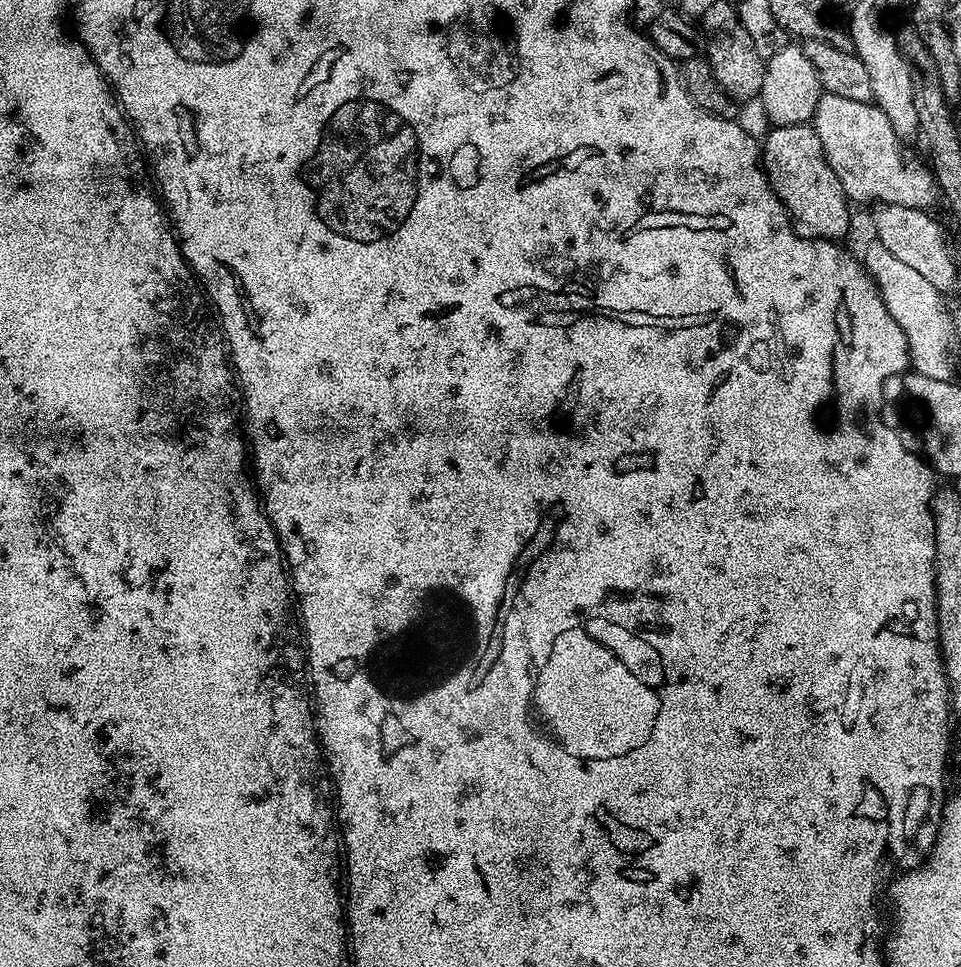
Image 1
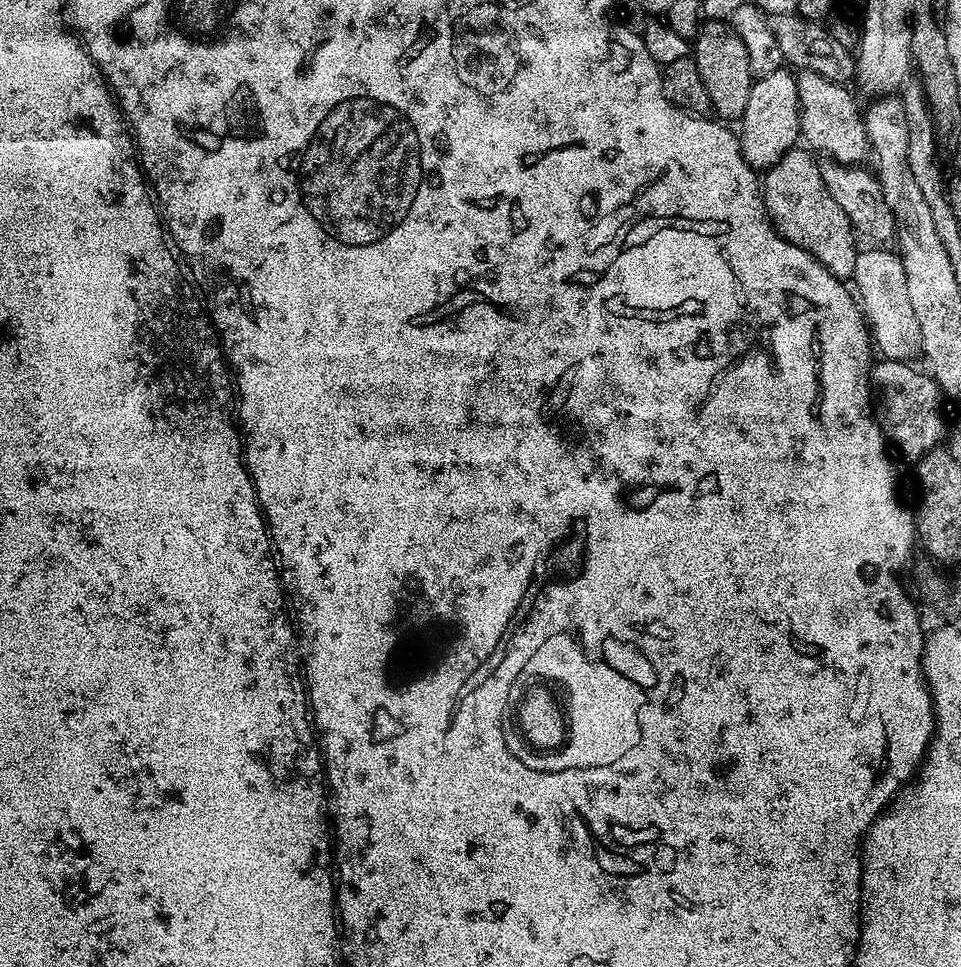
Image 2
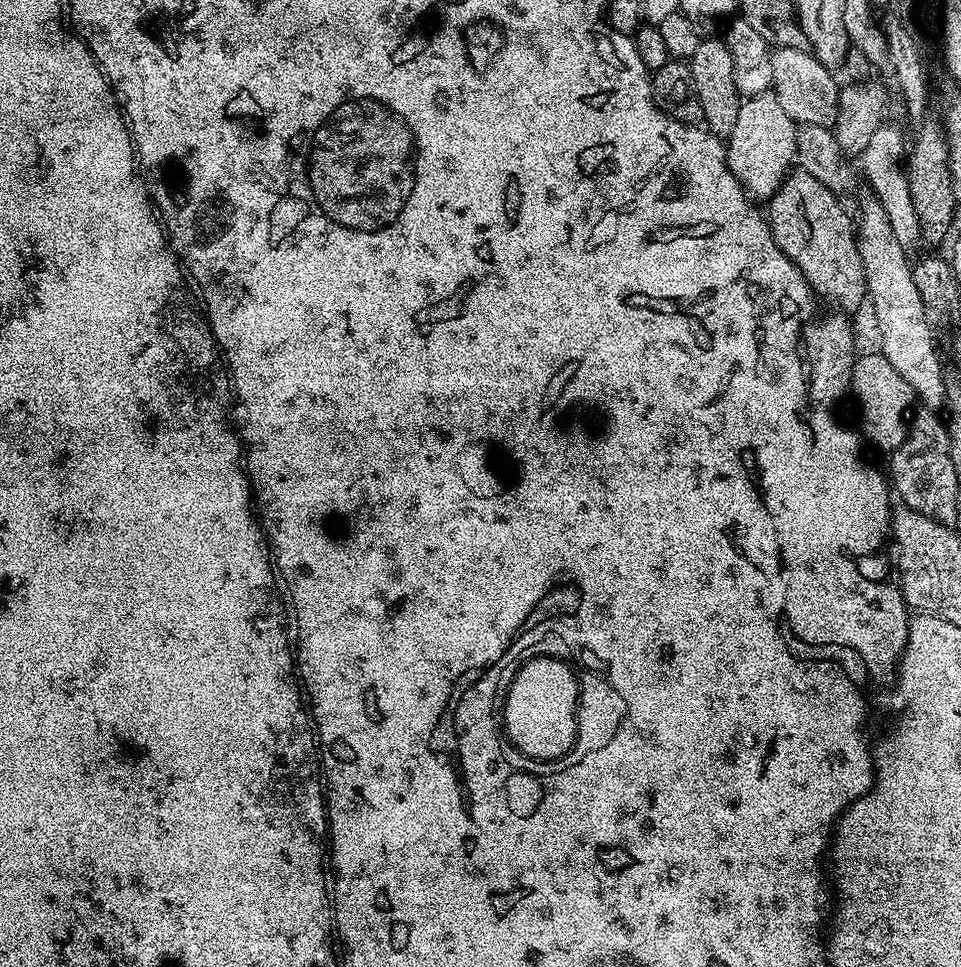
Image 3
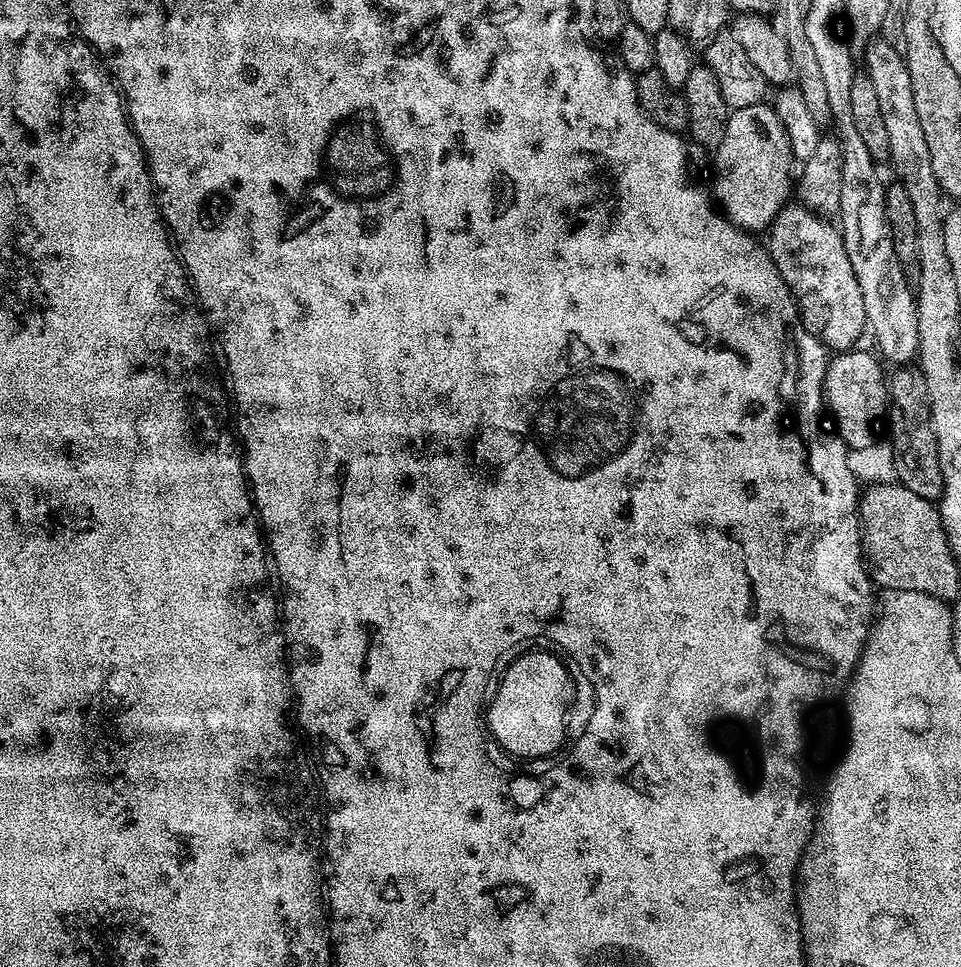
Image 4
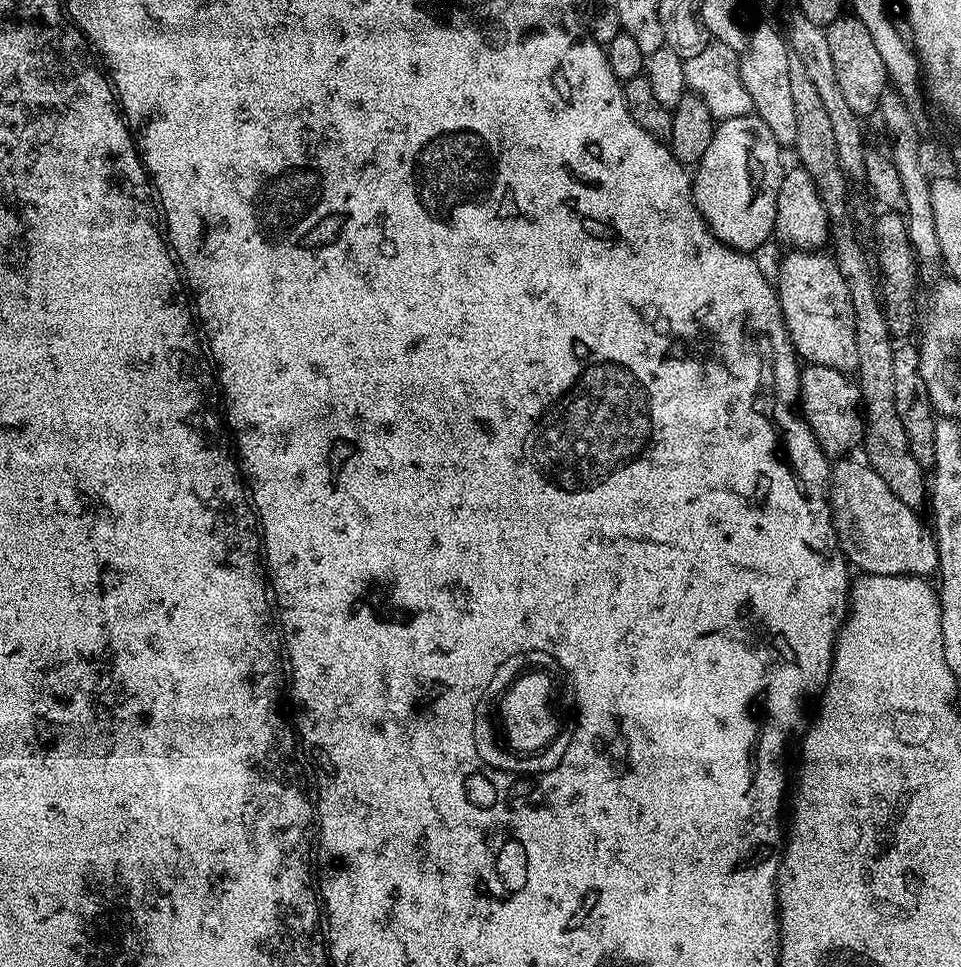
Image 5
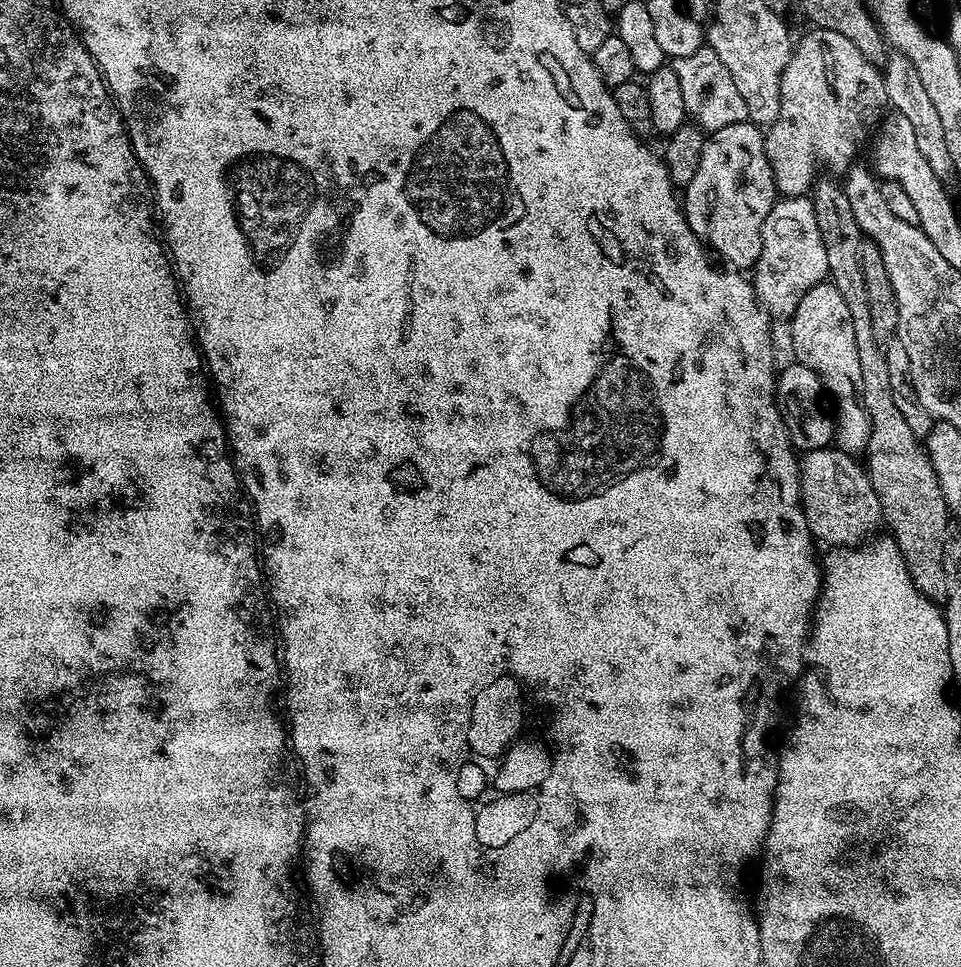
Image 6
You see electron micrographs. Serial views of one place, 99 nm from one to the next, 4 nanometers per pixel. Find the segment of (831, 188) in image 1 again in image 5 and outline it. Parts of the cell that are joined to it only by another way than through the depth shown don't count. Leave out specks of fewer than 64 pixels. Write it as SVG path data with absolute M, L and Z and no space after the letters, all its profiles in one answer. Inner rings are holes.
M792 250L787 254L789 256L780 264L780 273L774 276L774 287L780 298L784 325L797 357L810 364L830 366L840 372L851 373L858 366L858 342L854 338L854 306L846 278L842 278L835 259L831 255L823 256L823 251Z

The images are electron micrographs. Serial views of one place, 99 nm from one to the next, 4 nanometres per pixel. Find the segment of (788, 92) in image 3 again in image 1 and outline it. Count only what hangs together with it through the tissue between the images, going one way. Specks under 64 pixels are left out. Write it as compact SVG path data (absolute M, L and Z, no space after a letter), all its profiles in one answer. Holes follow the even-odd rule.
M824 92L820 97L816 112L810 121L816 129L818 138L822 138L822 150L826 154L826 162L830 162L830 170L842 182L844 192L849 201L867 206L906 206L907 208L931 209L931 204L938 200L938 189L931 167L920 160L911 160L904 156L902 138L890 126L890 120L875 103L854 102L850 98L838 98L838 94Z

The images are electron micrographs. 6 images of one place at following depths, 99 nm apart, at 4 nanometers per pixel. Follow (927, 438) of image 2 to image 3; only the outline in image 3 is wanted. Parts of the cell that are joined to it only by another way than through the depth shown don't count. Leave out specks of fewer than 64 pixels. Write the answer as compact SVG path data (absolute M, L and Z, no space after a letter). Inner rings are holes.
M872 350L865 356L864 353L857 355L852 366L850 392L851 395L856 395L856 404L860 407L859 431L863 439L867 443L869 440L878 451L884 452L883 454L891 454L898 450L898 446L902 446L902 442L908 437L909 421L906 417L914 404L910 382L906 382L898 374L898 370L890 366L890 362L886 362L886 358L879 350Z

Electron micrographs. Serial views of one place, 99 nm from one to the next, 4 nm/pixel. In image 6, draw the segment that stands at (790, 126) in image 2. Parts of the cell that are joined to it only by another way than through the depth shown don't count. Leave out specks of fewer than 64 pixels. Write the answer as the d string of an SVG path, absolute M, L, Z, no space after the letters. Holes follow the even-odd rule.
M745 122L722 126L705 139L694 182L683 189L682 207L690 230L713 253L729 260L733 269L752 270L762 254L762 222L766 222L766 214L777 199L776 179L764 149L764 132Z

